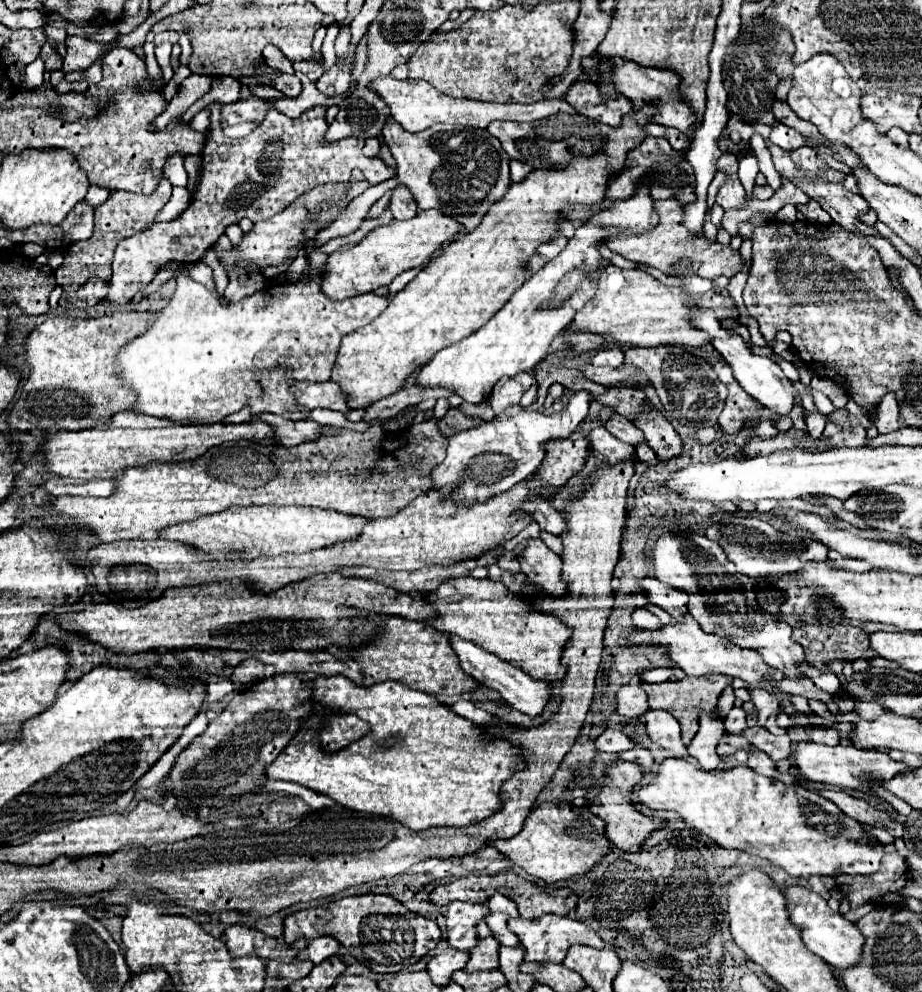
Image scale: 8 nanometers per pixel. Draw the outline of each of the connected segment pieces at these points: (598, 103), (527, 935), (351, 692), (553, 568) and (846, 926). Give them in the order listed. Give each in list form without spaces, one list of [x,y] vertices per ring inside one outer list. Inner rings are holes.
[[[591,81],[573,83],[565,93],[565,101],[569,101],[577,109],[577,113],[593,121],[601,121],[609,127],[619,127],[621,117],[631,111],[631,103],[623,95],[609,97],[609,101],[603,101],[599,85]]]
[[[541,915],[537,919],[509,919],[509,929],[519,937],[521,945],[525,947],[525,961],[537,961],[537,963],[563,963],[567,949],[571,945],[589,945],[595,949],[603,949],[605,943],[599,939],[599,935],[585,923],[571,919],[571,917],[561,917],[561,915]]]
[[[335,675],[335,677],[317,677],[311,681],[311,685],[313,685],[313,699],[317,703],[323,703],[327,711],[343,711],[343,713],[355,713],[357,717],[369,717],[371,733],[361,741],[329,755],[319,747],[319,733],[323,729],[323,719],[311,715],[305,721],[311,725],[301,729],[301,741],[295,737],[295,741],[289,743],[281,751],[281,755],[267,767],[269,779],[299,783],[303,787],[309,787],[317,793],[335,799],[337,803],[349,809],[391,817],[413,831],[423,831],[429,827],[445,827],[445,825],[465,827],[497,813],[501,809],[499,795],[503,781],[507,781],[515,771],[525,769],[521,751],[513,747],[509,741],[487,739],[475,723],[459,717],[457,713],[451,711],[451,707],[439,703],[433,695],[429,697],[427,693],[409,689],[403,683],[377,683],[373,687],[359,687],[353,681]],[[393,735],[401,735],[395,747],[391,749],[379,747],[381,741],[387,741]]]
[[[529,539],[525,553],[519,557],[519,563],[521,573],[527,575],[533,583],[541,585],[545,595],[567,595],[567,583],[561,579],[561,559],[541,539]]]
[[[789,887],[785,895],[789,897],[787,907],[789,907],[791,921],[801,929],[803,941],[809,951],[813,951],[815,955],[825,959],[835,969],[849,969],[849,967],[855,967],[861,963],[865,937],[851,921],[847,921],[843,915],[831,911],[823,897],[819,897],[817,893],[809,891],[805,887]]]

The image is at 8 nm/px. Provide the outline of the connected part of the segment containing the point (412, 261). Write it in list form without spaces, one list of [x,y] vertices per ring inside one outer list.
[[[437,209],[419,211],[409,221],[393,219],[393,225],[371,231],[357,247],[329,255],[321,289],[329,299],[347,299],[353,295],[375,291],[377,287],[389,285],[403,271],[425,265],[425,261],[429,261],[433,253],[443,243],[451,241],[459,231],[463,231],[463,225]]]

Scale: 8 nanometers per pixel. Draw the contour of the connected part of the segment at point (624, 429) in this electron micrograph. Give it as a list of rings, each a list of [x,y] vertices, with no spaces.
[[[615,415],[615,417],[613,417],[613,423],[609,425],[609,433],[611,433],[613,437],[617,437],[619,441],[625,441],[625,443],[629,443],[629,445],[633,445],[633,447],[645,443],[643,431],[637,429],[631,421],[627,421],[627,419],[621,417],[621,415]]]

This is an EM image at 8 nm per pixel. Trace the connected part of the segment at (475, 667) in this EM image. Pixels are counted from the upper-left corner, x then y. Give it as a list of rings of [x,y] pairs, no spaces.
[[[451,635],[451,645],[453,645],[455,653],[459,655],[459,661],[461,661],[461,667],[463,667],[465,673],[469,673],[473,679],[477,679],[479,683],[483,683],[485,687],[497,691],[505,703],[509,703],[517,711],[529,715],[531,719],[537,717],[537,715],[541,715],[543,709],[545,709],[545,705],[547,705],[547,701],[553,697],[549,683],[529,679],[529,675],[525,675],[521,669],[513,667],[511,663],[505,663],[503,659],[499,659],[493,653],[487,653],[479,645],[475,645],[471,641],[465,641],[465,639],[457,637],[457,635]]]

